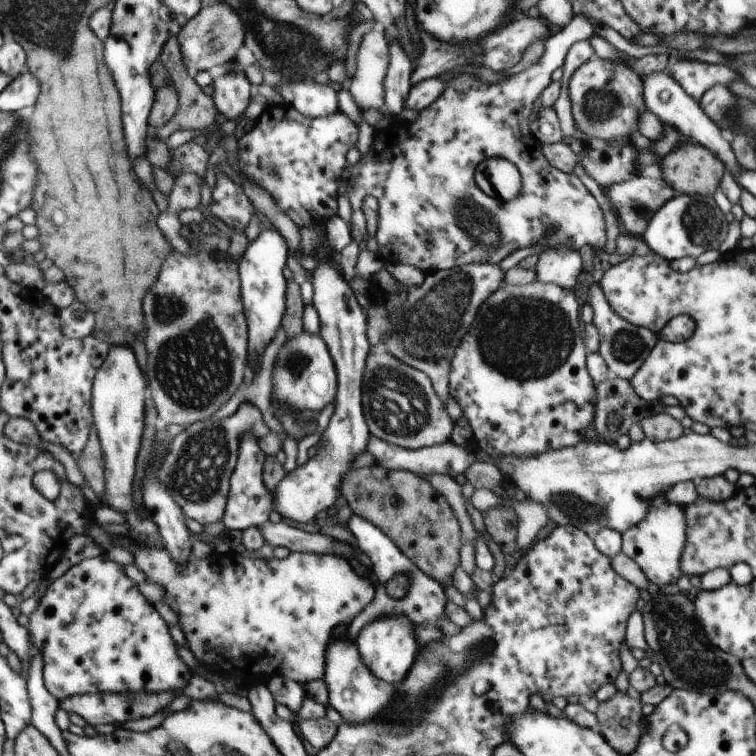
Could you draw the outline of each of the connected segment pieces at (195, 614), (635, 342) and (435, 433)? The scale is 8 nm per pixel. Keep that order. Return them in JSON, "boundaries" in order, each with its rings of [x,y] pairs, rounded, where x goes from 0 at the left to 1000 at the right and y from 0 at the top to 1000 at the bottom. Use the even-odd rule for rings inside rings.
{"boundaries":[[[[184,708],[187,725],[177,733],[177,743],[196,766],[218,775],[218,799],[234,812],[234,823],[245,841],[245,852],[258,872],[282,894],[316,901],[324,910],[353,906],[361,894],[382,897],[396,906],[423,899],[427,896],[427,857],[438,841],[440,828],[467,817],[493,794],[492,766],[475,762],[456,738],[446,733],[413,733],[384,730],[378,738],[356,741],[321,738],[302,724],[294,737],[282,739],[258,738],[250,734],[247,743],[234,746],[218,728],[210,708]],[[292,881],[303,881],[306,889],[290,889]]],[[[783,373],[776,384],[778,396],[775,401],[776,405],[782,405],[782,427],[790,434],[794,443],[794,456],[788,466],[798,474],[808,499],[832,504],[840,496],[843,487],[857,474],[860,464],[866,459],[866,452],[872,447],[861,437],[836,430],[816,418],[806,407],[806,402],[803,402],[803,397],[798,393],[790,374]]],[[[515,466],[487,467],[483,474],[476,530],[489,575],[536,595],[554,595],[593,583],[601,566],[601,558],[591,550],[589,534],[578,526],[566,497],[528,479]]]]}

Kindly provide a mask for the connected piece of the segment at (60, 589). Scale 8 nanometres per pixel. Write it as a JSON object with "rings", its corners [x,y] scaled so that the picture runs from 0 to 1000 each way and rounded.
{"rings":[[[140,731],[108,741],[66,771],[38,817],[37,829],[57,870],[60,909],[79,929],[123,917],[216,915],[242,910],[253,897],[246,880],[231,865],[229,847],[208,804],[165,759],[164,749],[144,741]]]}

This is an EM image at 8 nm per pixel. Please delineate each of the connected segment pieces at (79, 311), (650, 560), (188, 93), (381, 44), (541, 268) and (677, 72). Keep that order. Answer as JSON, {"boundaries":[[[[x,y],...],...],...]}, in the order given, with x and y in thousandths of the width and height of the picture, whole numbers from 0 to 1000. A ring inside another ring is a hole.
{"boundaries":[[[[103,396],[90,407],[78,409],[81,435],[94,448],[110,448],[123,442],[127,417]]],[[[872,651],[869,659],[861,664],[853,685],[843,690],[836,700],[821,704],[820,730],[827,733],[851,755],[858,771],[865,772],[872,780],[884,774],[894,772],[901,757],[901,733],[909,720],[909,698],[906,677],[901,677],[898,667],[890,667],[880,660],[880,653]]],[[[226,48],[221,56],[218,56],[218,63],[212,75],[213,82],[217,85],[224,102],[226,103],[226,114],[233,120],[235,128],[235,143],[231,152],[214,171],[208,172],[208,181],[212,185],[220,187],[222,180],[231,173],[241,172],[269,172],[271,175],[287,175],[287,164],[284,164],[286,144],[280,135],[280,130],[271,127],[266,120],[266,116],[258,111],[254,97],[250,97],[242,82],[239,82],[239,69],[235,61],[235,54],[231,49]]],[[[499,36],[478,50],[470,98],[456,114],[476,148],[508,143],[508,103],[515,85],[515,56]]],[[[734,325],[716,332],[706,353],[709,370],[757,384],[771,348],[763,331]]],[[[902,75],[885,77],[885,83],[878,93],[885,103],[890,103],[901,118],[919,134],[925,134],[933,119],[943,111],[964,114],[967,108],[978,106],[975,95],[963,87],[930,83],[921,78]]]]}

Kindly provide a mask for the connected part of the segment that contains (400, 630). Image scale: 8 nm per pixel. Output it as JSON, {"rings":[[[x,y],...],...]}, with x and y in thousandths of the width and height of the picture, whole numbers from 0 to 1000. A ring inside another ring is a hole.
{"rings":[[[515,812],[509,817],[499,817],[488,823],[483,831],[472,839],[472,865],[476,865],[478,876],[491,892],[512,905],[530,905],[533,897],[538,897],[546,876],[550,874],[552,845],[546,839],[546,825],[528,812]]]}

